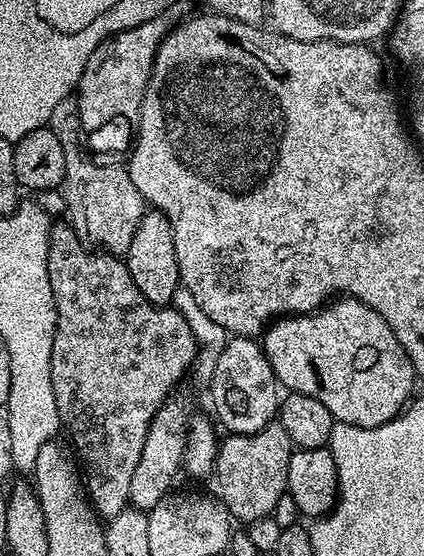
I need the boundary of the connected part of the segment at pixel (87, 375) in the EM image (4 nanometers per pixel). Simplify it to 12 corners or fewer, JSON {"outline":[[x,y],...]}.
{"outline":[[49,231],[51,384],[98,517],[197,358],[118,255]]}

